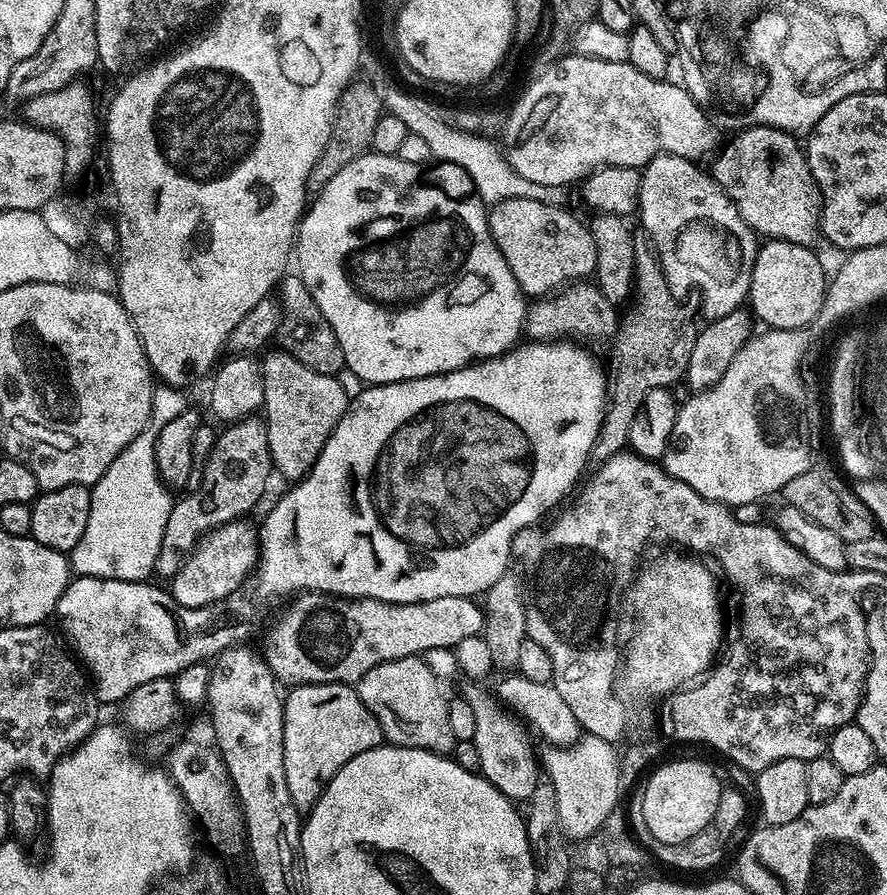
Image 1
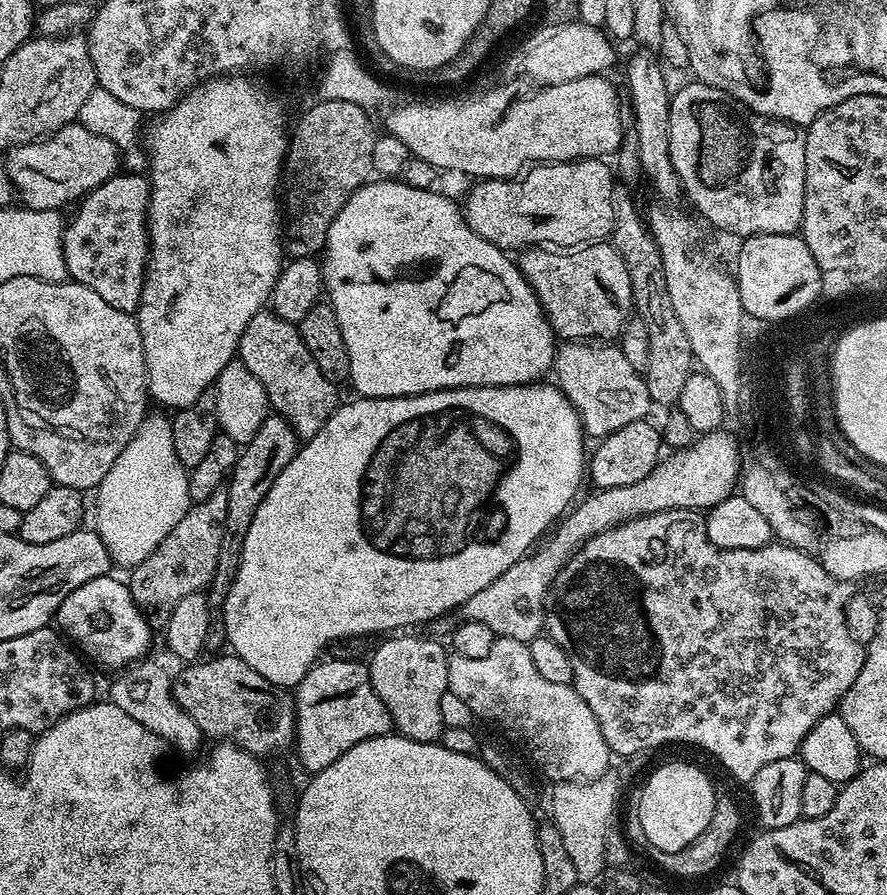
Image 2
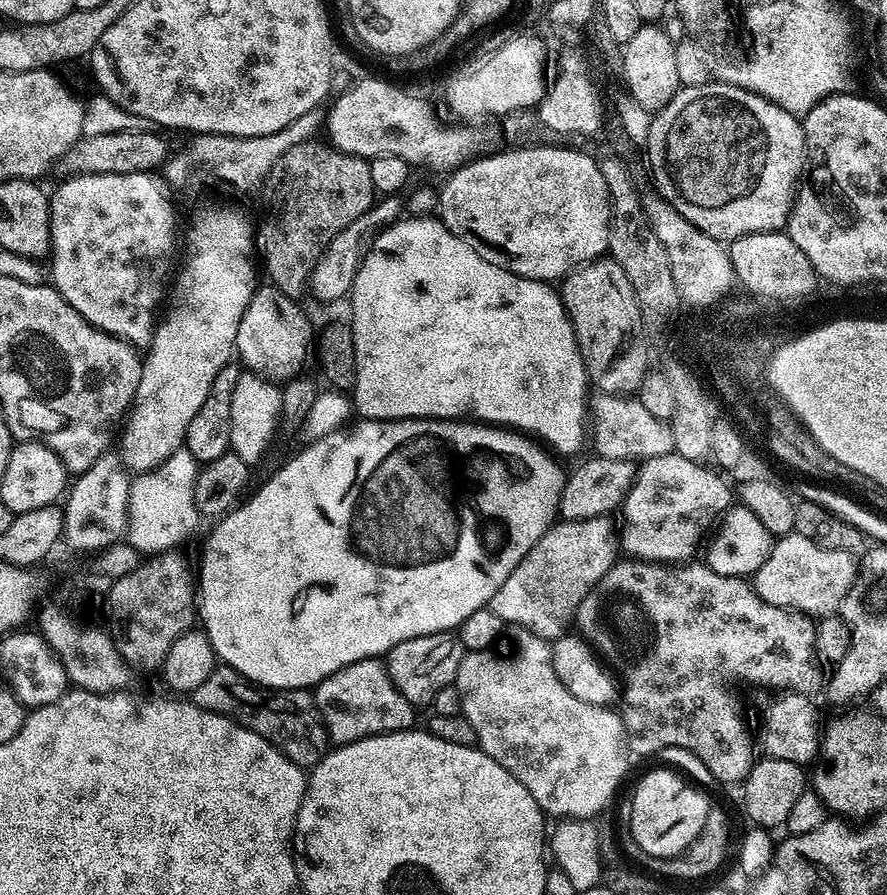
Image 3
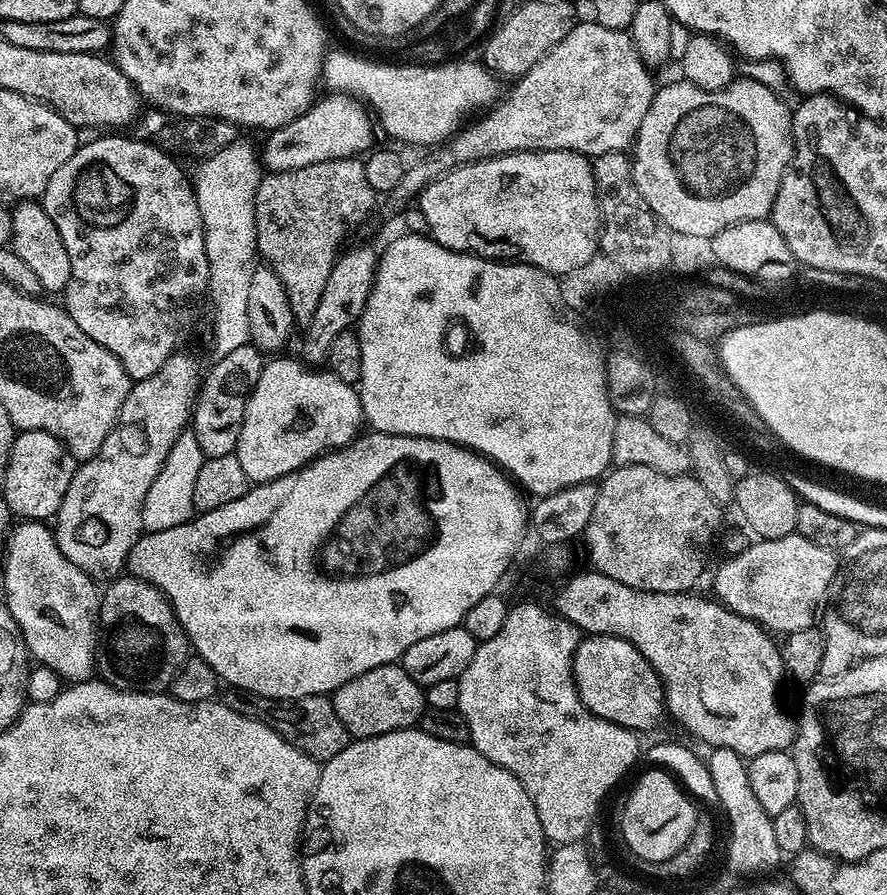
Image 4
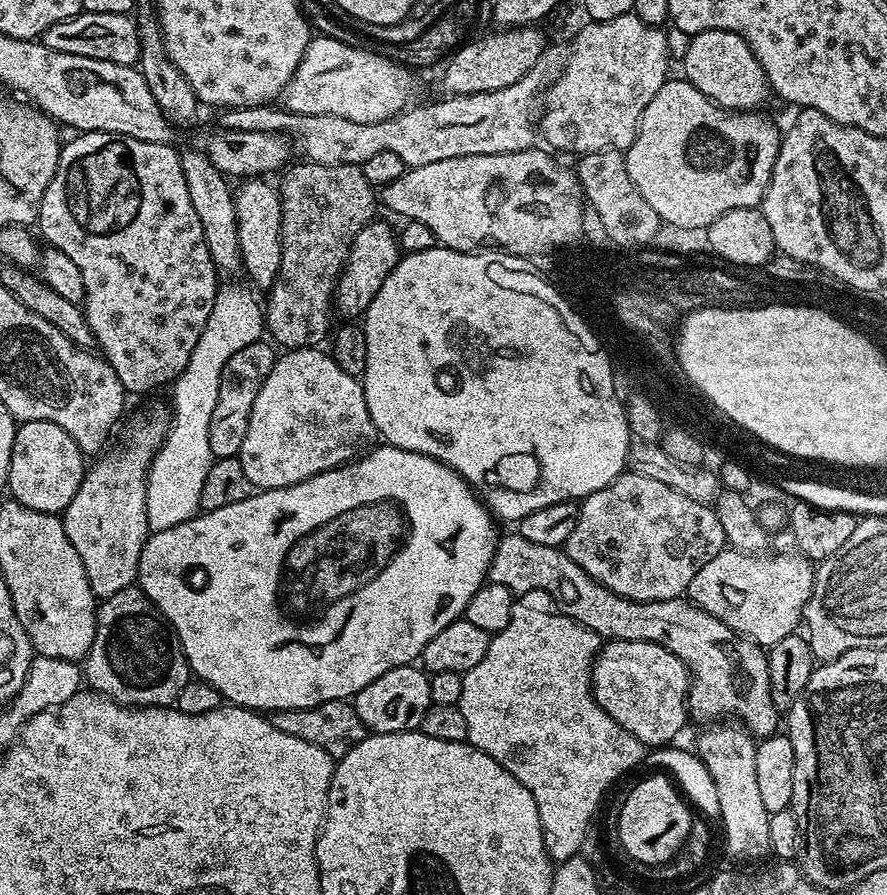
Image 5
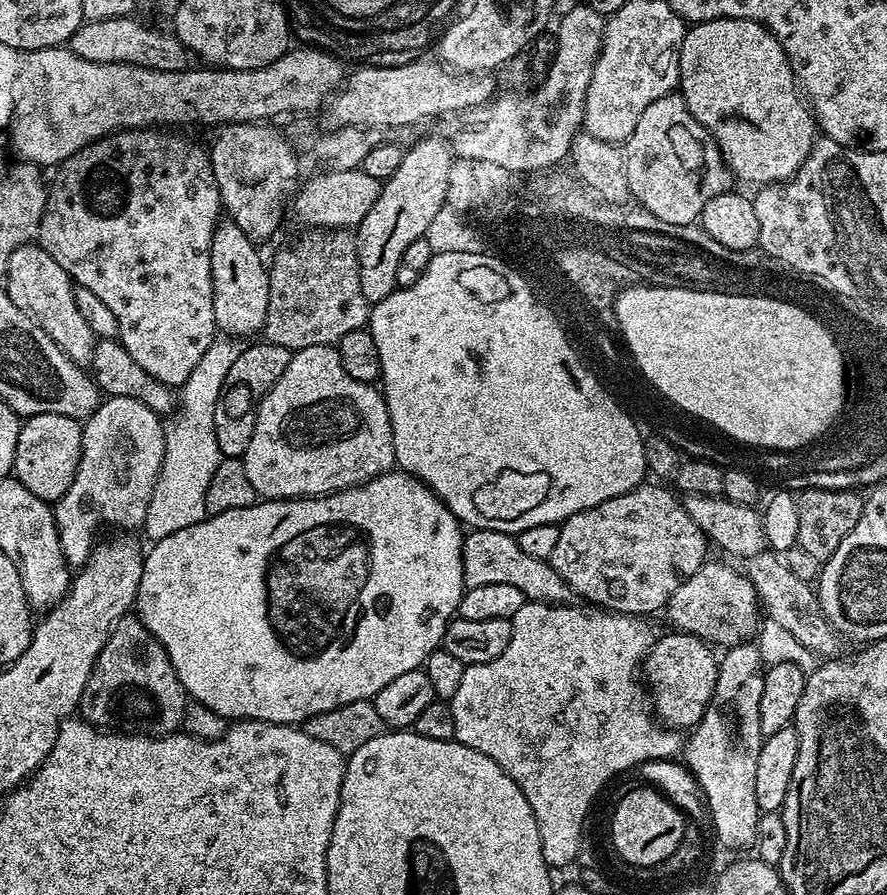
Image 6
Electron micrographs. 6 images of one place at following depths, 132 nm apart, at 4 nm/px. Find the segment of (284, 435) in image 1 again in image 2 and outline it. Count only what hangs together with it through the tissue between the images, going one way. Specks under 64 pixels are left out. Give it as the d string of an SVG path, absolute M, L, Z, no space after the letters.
M261 310L258 314L254 314L254 318L250 318L246 330L242 330L238 359L244 363L246 370L250 370L250 374L254 374L254 378L258 378L258 382L262 382L269 405L288 420L300 438L316 436L318 430L326 426L326 422L342 403L342 397L336 393L337 385L330 378L326 378L318 362L314 362L314 354L310 354L299 327L293 321L282 318L277 312Z

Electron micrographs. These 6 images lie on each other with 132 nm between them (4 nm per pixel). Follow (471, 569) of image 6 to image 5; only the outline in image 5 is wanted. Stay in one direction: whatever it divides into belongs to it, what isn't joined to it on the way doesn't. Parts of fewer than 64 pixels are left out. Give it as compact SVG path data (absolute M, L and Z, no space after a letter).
M512 534L512 536L501 535L496 542L496 549L494 550L494 558L490 562L488 567L488 580L493 584L505 584L510 591L514 594L521 592L529 592L530 590L542 590L543 592L549 592L552 595L552 599L556 602L556 607L559 611L566 613L570 618L574 618L582 626L586 626L590 630L594 630L601 638L611 638L614 640L645 640L646 642L654 642L655 644L661 644L666 646L666 650L670 650L674 654L678 654L678 658L682 658L682 662L688 668L688 674L690 677L690 683L688 686L688 715L693 721L695 720L708 720L706 722L720 722L725 718L723 716L737 716L739 723L743 725L745 729L753 737L763 738L765 736L777 735L779 726L782 724L781 713L774 706L774 698L770 694L770 670L768 669L768 657L765 649L761 645L753 644L751 640L745 640L744 637L738 635L734 630L730 630L730 626L726 626L718 618L714 618L708 612L704 612L693 604L691 600L687 598L681 598L678 600L663 600L662 602L638 602L637 600L627 600L622 598L618 594L614 594L614 590L610 590L606 586L602 586L594 578L590 578L586 574L586 570L582 570L582 566L578 566L578 562L574 562L568 556L567 552L554 546L538 546L538 542L526 542L526 538L522 538L518 534Z

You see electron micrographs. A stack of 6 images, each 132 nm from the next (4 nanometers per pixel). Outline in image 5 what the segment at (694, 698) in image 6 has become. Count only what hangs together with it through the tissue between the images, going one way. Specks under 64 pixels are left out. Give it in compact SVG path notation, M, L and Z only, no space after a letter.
M609 639L601 647L592 667L592 696L598 706L602 706L602 710L606 710L606 714L610 714L610 718L622 726L622 730L634 734L634 738L638 738L638 742L648 750L671 745L675 741L672 739L683 730L684 723L689 723L689 683L688 668L678 654L666 650L666 646L645 640Z

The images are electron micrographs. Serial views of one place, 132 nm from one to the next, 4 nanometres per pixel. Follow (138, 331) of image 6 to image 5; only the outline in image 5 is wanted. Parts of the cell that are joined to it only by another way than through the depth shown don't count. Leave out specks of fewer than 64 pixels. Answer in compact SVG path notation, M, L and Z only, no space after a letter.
M81 132L73 137L69 144L67 141L61 147L54 178L50 186L46 186L46 194L40 199L39 235L44 235L51 247L62 250L62 254L66 254L66 258L70 258L74 266L82 270L84 317L94 334L99 351L114 370L114 374L118 374L118 382L122 382L125 393L152 392L163 384L171 385L180 377L182 370L186 370L186 362L190 362L190 354L194 354L194 346L198 346L198 338L206 326L206 318L210 318L210 310L214 310L218 291L218 269L210 258L210 250L202 234L202 222L198 222L198 214L194 214L190 190L186 190L186 174L182 170L180 152L172 144L138 142L138 138L126 138L126 134L109 132Z

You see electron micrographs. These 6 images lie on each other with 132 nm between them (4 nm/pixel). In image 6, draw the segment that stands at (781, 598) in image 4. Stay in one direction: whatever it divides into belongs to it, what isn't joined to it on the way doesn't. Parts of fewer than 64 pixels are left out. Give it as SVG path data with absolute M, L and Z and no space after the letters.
M704 563L693 576L682 582L682 586L678 586L678 590L670 594L666 605L668 620L672 623L669 625L705 642L711 641L711 636L724 645L747 641L758 628L758 601L754 586L743 571L735 572L728 564L712 563Z

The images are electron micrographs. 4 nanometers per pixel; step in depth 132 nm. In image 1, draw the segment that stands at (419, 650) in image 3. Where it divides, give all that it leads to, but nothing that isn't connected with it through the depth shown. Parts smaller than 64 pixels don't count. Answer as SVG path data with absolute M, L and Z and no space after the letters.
M407 656L390 662L382 662L367 672L355 685L356 693L378 718L384 731L384 739L398 748L421 748L427 752L451 753L457 740L450 730L446 714L449 697L444 696L445 685L430 670L423 658Z

